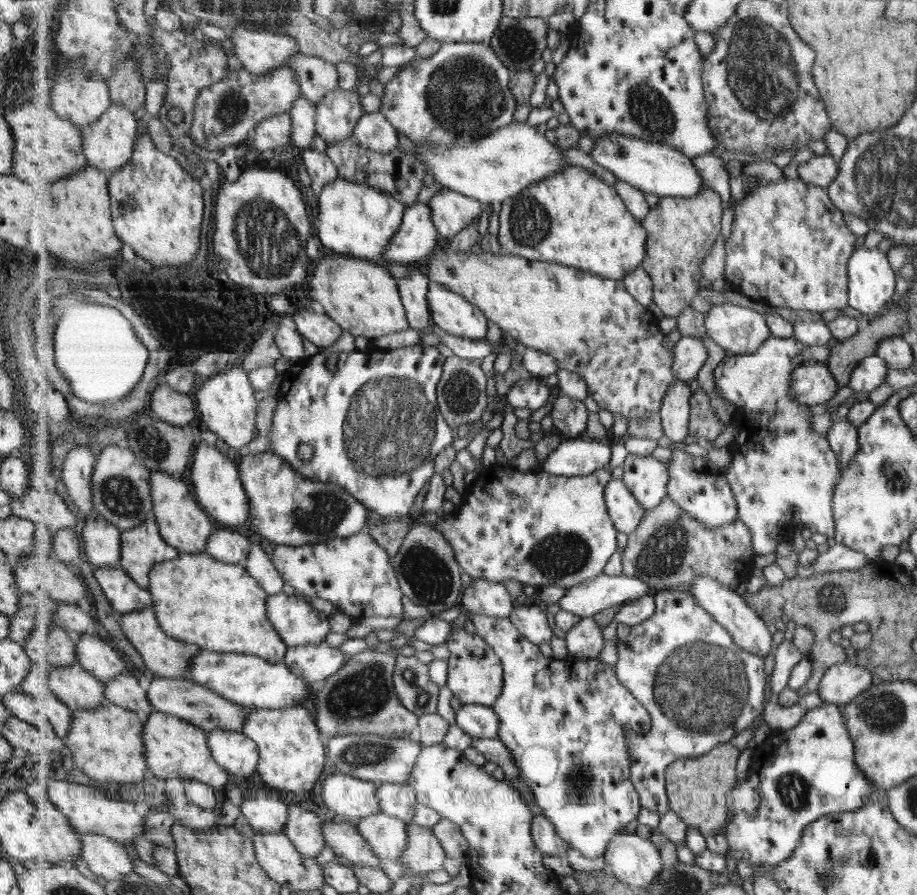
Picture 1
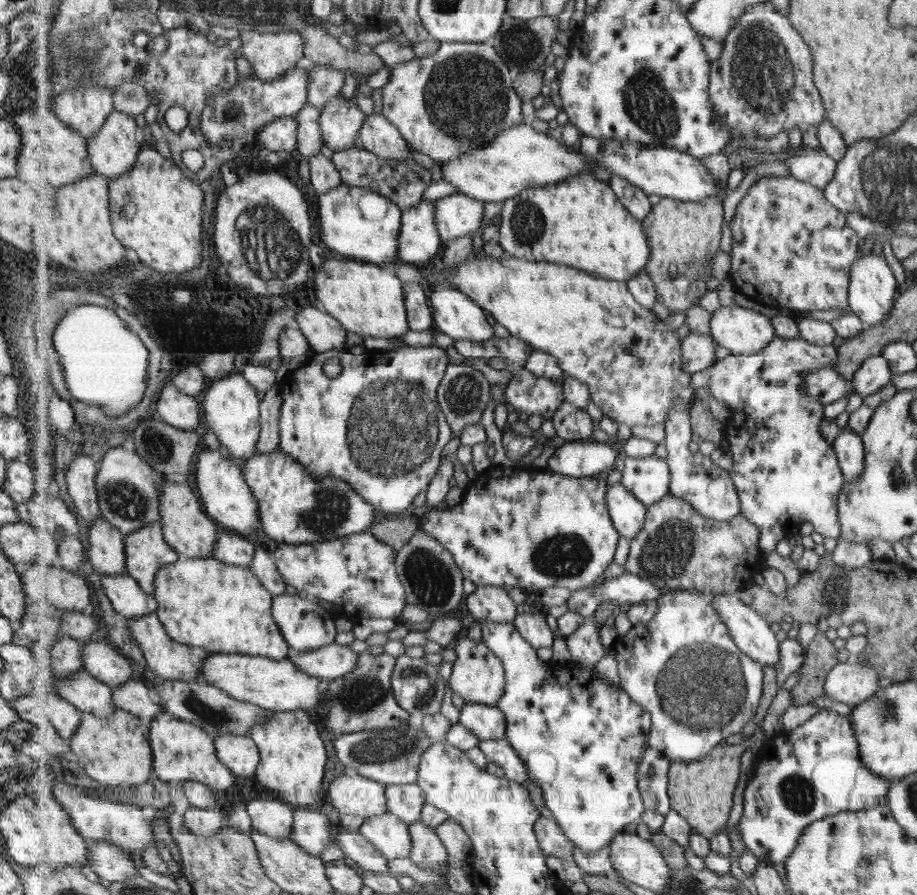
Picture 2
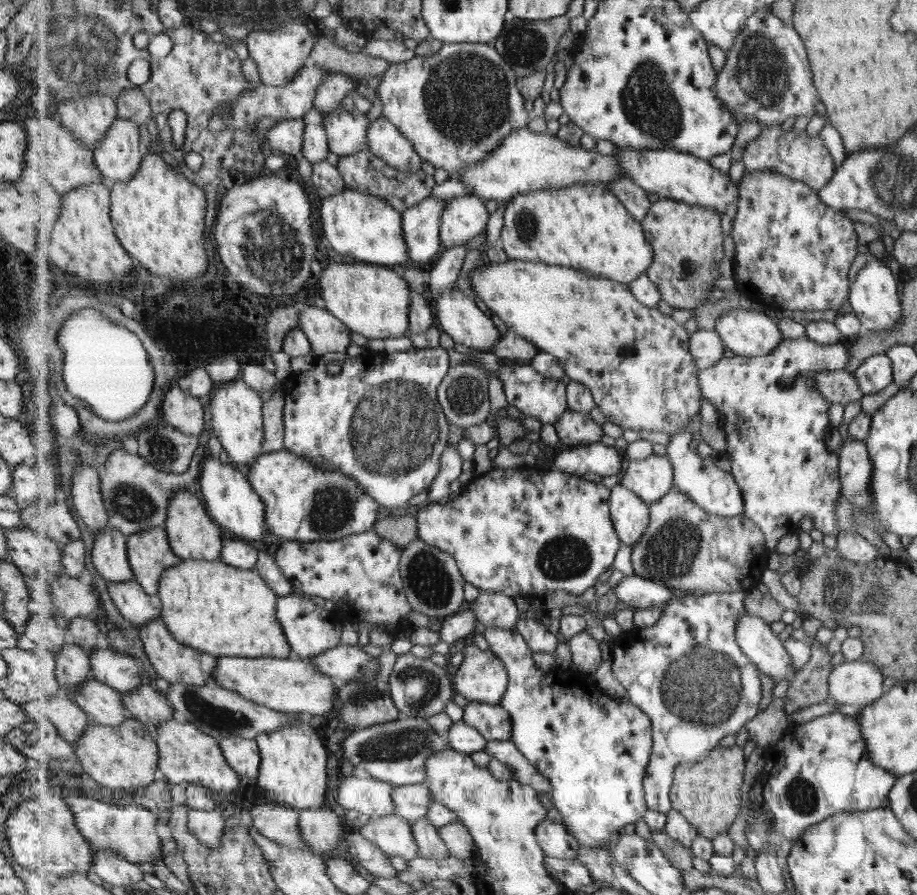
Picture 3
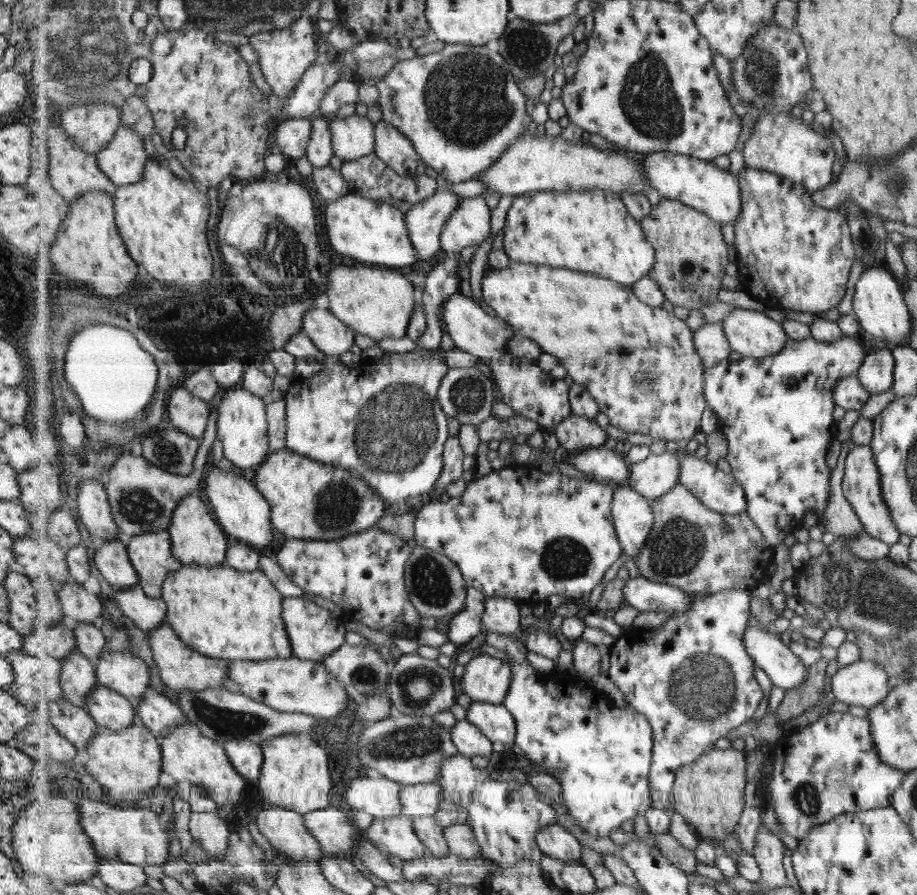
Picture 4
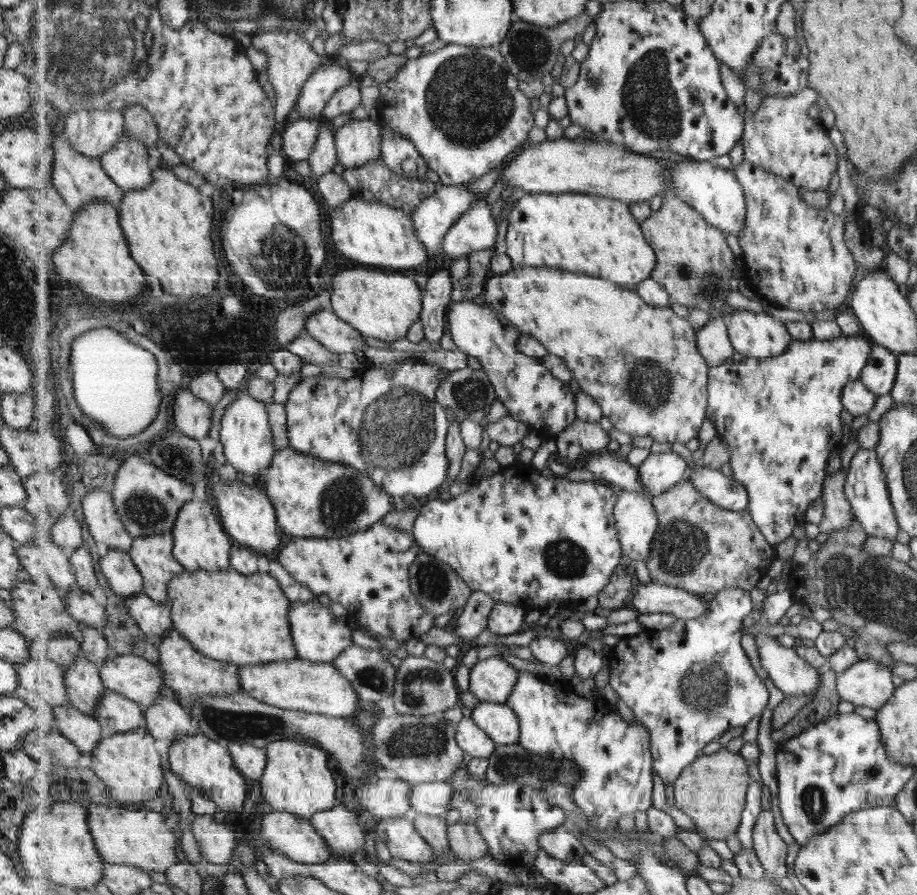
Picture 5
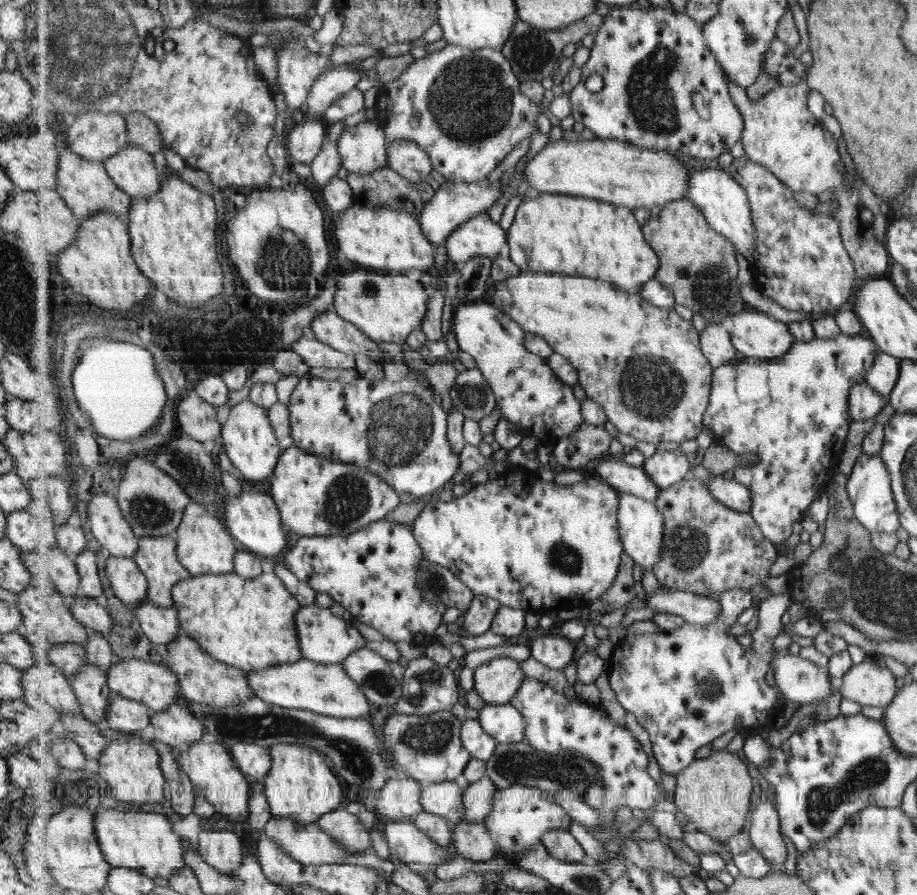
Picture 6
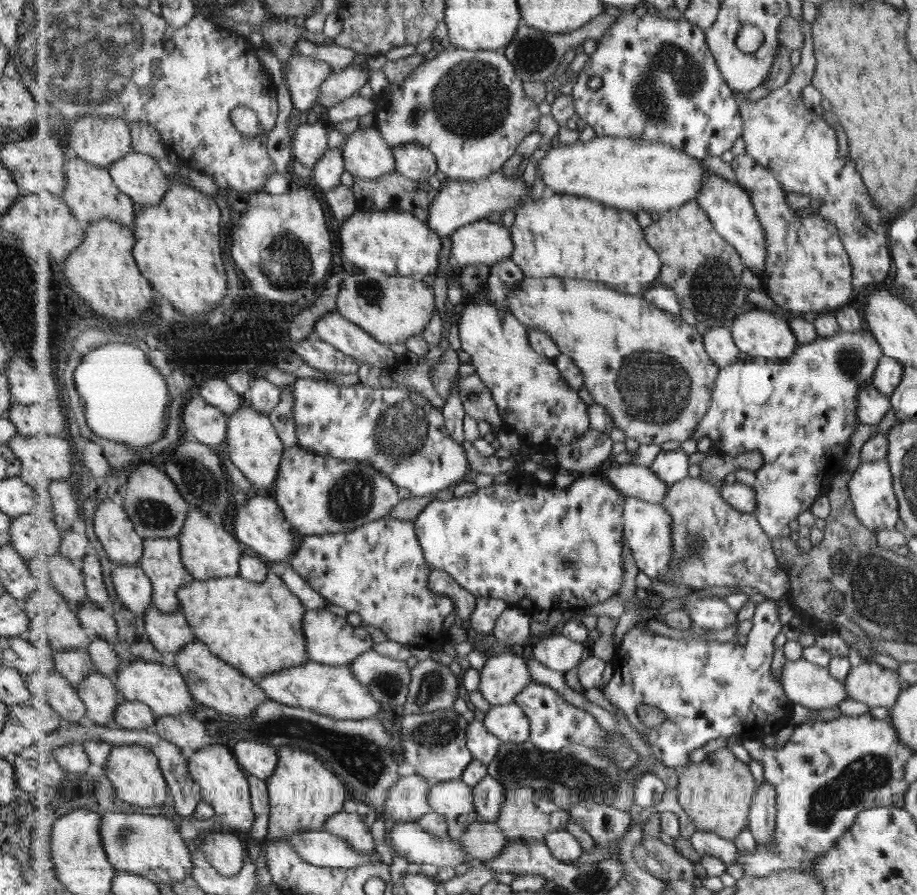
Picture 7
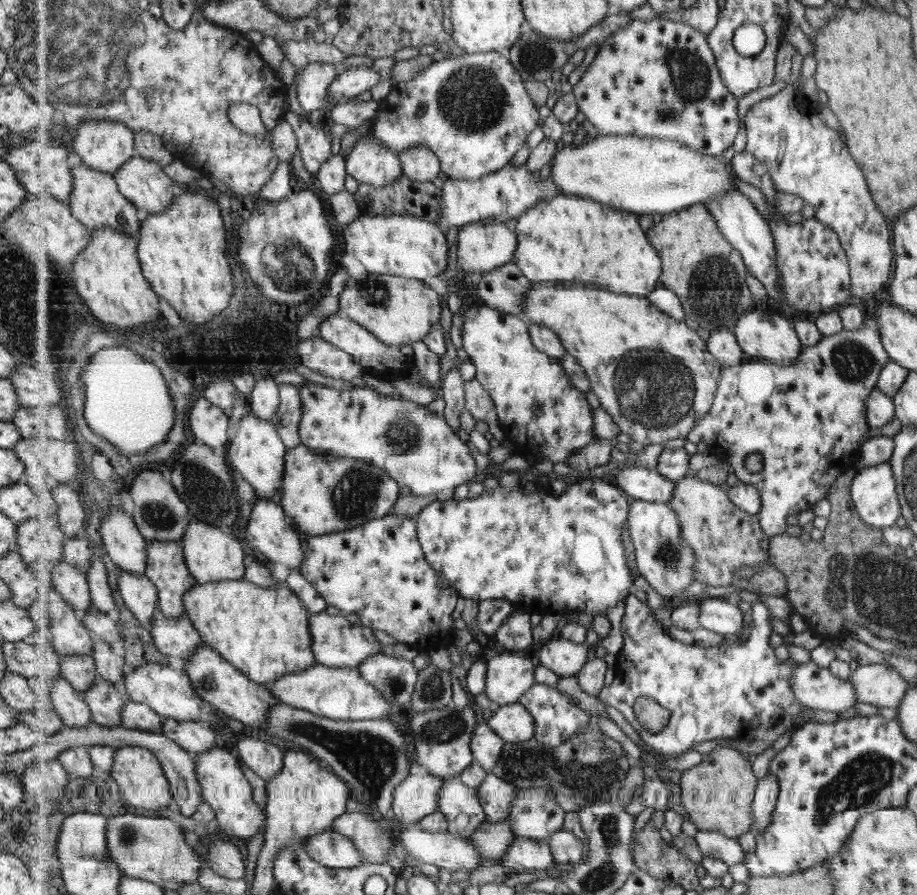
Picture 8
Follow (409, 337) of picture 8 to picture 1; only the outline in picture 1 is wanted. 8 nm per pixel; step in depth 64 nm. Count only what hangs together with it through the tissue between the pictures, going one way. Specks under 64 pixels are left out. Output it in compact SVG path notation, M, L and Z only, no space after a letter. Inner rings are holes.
M343 255L323 258L311 278L309 294L324 307L327 315L351 334L378 339L410 328L401 302L399 281L374 261Z

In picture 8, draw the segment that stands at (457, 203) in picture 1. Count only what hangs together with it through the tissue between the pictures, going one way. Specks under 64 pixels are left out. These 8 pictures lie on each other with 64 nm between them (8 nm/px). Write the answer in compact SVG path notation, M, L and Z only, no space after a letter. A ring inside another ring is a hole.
M494 222L491 225L471 224L460 228L458 232L457 263L463 271L472 274L487 274L495 268L513 262L519 248L519 238L510 224Z

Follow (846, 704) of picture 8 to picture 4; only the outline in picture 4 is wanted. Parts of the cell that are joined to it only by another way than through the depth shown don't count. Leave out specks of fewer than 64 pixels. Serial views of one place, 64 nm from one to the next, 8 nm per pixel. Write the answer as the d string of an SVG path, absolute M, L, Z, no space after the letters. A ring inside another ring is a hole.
M752 618L744 632L744 645L756 666L769 676L772 684L787 692L807 682L809 666L801 662L790 645L779 636L779 633L767 632L757 626L757 619Z

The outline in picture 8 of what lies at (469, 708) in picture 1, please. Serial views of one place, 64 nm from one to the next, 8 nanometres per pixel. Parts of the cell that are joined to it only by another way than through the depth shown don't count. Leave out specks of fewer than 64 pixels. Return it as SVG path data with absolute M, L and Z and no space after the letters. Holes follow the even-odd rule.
M521 702L495 707L488 726L506 743L523 743L534 738L537 721Z

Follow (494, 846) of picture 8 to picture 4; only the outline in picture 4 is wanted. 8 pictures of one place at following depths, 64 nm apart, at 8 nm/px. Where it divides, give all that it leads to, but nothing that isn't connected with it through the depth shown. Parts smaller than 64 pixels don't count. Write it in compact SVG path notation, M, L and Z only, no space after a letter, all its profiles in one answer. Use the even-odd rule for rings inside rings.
M446 824L445 839L448 840L451 854L467 860L483 856L477 834L470 824Z

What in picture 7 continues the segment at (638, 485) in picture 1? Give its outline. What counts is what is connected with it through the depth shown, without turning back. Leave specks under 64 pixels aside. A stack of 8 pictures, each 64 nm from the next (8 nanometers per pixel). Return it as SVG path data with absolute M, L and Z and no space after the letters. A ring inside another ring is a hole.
M678 448L661 450L650 464L650 469L665 485L674 486L689 474L689 455Z

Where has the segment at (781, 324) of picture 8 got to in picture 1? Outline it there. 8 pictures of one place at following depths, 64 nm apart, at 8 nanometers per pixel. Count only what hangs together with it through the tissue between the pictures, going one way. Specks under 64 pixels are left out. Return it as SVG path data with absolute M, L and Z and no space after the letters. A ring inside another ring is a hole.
M731 303L711 307L706 327L719 347L735 355L755 353L773 337L765 313Z

